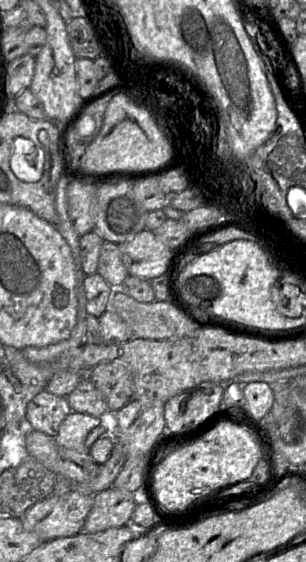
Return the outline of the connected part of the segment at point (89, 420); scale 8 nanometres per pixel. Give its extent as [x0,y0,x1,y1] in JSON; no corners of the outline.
[55,412,101,450]

